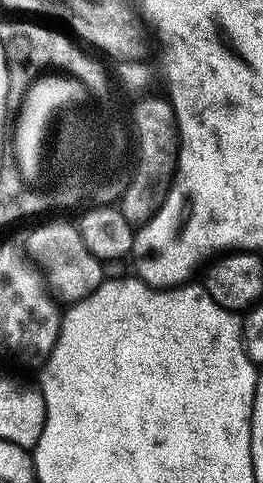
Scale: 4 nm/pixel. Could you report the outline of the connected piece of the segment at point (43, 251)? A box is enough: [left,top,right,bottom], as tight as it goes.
[24,221,104,302]

